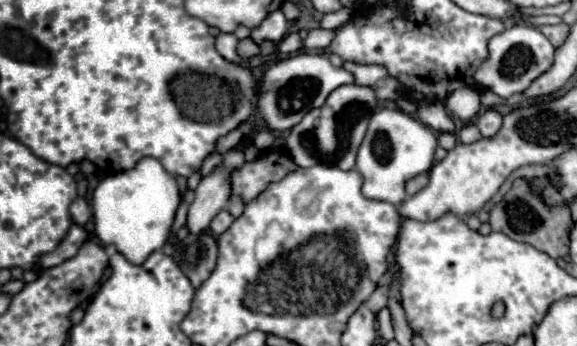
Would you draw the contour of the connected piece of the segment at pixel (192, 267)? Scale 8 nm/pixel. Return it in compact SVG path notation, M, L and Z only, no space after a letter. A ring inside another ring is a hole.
M200 232L200 234L188 234L174 248L172 258L186 274L186 278L192 282L192 286L198 288L214 270L216 254L218 246L214 236L210 236L210 232Z

